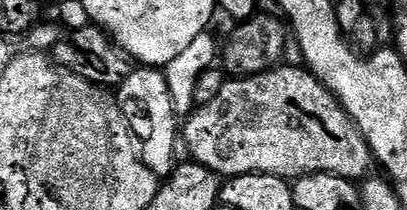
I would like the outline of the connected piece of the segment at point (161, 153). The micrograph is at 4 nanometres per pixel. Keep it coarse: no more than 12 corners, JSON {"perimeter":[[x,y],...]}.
{"perimeter":[[135,68],[117,87],[144,164],[180,165],[180,115],[165,73]]}

